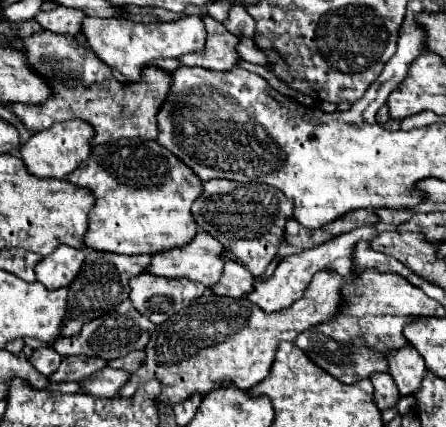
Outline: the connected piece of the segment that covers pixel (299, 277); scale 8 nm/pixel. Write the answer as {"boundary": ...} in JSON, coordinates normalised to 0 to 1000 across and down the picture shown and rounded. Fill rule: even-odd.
{"boundary":[[[809,532],[809,536],[783,541],[778,550],[760,550],[760,560],[742,560],[742,569],[724,569],[724,578],[706,578],[706,583],[675,588],[666,597],[648,597],[648,602],[630,607],[630,616],[617,630],[617,644],[608,644],[599,658],[581,658],[572,667],[572,681],[563,681],[554,691],[554,700],[563,710],[581,714],[599,733],[617,733],[626,724],[652,719],[652,710],[661,710],[666,700],[679,696],[684,672],[697,663],[697,653],[711,635],[742,630],[742,635],[756,635],[760,644],[783,644],[787,630],[796,630],[796,621],[787,616],[791,574],[800,564],[832,564],[841,550],[845,550],[845,541],[836,532]]]}

